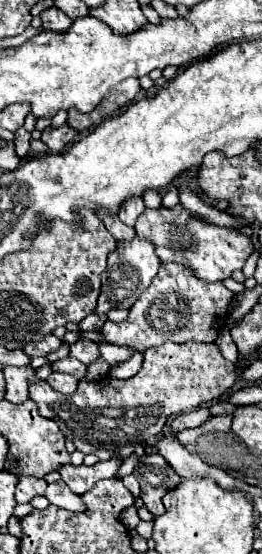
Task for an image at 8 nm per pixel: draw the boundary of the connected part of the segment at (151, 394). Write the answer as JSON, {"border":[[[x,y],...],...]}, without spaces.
{"border":[[[166,341],[166,345],[152,347],[144,351],[144,363],[142,369],[130,377],[130,379],[114,379],[114,377],[100,377],[96,381],[78,381],[78,389],[70,395],[58,395],[46,381],[38,381],[36,377],[30,377],[30,399],[38,403],[38,411],[42,417],[48,417],[58,423],[64,437],[72,439],[76,449],[82,453],[94,453],[98,459],[112,457],[120,453],[122,457],[128,457],[134,453],[136,443],[134,441],[148,441],[154,437],[166,423],[168,415],[176,413],[188,413],[200,405],[206,405],[220,395],[224,395],[236,381],[236,365],[226,361],[218,349],[216,343],[172,343]]]}

